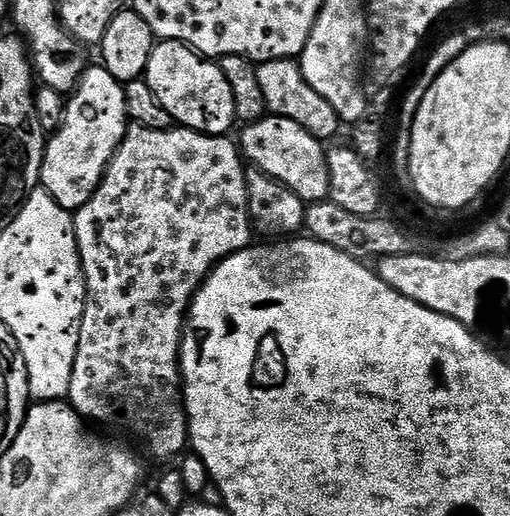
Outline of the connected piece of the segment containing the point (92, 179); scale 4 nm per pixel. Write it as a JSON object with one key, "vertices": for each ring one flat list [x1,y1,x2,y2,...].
{"vertices":[[91,64,69,94,62,111,62,123,49,134,42,156,41,188,46,190,60,207,77,211,88,203,96,191,114,152,126,138,126,91,101,64]]}

